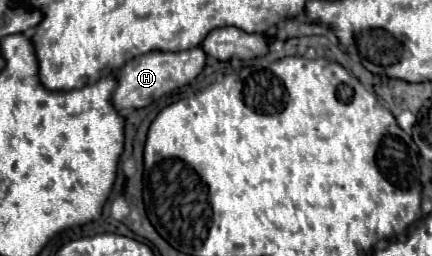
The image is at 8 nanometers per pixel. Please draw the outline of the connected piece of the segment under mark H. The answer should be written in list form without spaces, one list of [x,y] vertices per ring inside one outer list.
[[[200,48],[184,50],[184,52],[152,52],[132,58],[116,76],[116,90],[112,94],[112,106],[122,112],[128,108],[146,108],[160,96],[192,82],[204,68],[206,54]]]

